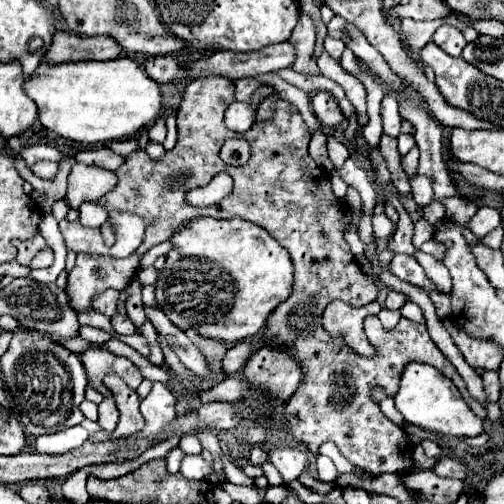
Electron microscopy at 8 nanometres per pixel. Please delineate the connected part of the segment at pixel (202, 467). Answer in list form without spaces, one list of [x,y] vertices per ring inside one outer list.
[[[184,456],[182,464],[180,464],[180,474],[196,480],[198,476],[202,478],[202,476],[210,474],[210,468],[208,468],[208,464],[200,456]]]

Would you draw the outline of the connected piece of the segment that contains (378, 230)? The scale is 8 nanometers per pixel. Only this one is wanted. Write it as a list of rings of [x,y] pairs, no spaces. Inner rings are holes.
[[[386,214],[372,216],[372,226],[374,226],[374,236],[376,238],[388,238],[394,232],[394,224]]]

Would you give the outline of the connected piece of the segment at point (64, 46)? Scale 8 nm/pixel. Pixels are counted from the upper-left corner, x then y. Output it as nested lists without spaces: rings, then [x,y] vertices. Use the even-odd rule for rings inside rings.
[[[56,30],[46,58],[60,64],[68,60],[112,60],[120,54],[122,48],[108,36],[76,36],[68,30]]]

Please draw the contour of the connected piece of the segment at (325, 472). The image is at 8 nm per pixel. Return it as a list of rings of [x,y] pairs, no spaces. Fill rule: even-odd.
[[[318,456],[318,460],[316,460],[316,470],[318,470],[318,480],[336,484],[338,472],[336,472],[334,462],[332,462],[328,456]]]

